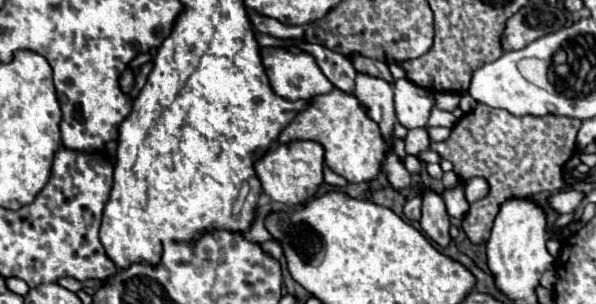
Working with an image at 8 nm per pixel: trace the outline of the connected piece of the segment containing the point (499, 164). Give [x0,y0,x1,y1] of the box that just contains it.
[430,106,578,244]

